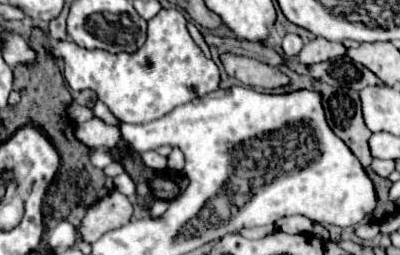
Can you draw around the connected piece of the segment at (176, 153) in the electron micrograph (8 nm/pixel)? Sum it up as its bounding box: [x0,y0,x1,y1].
[168,148,184,171]

